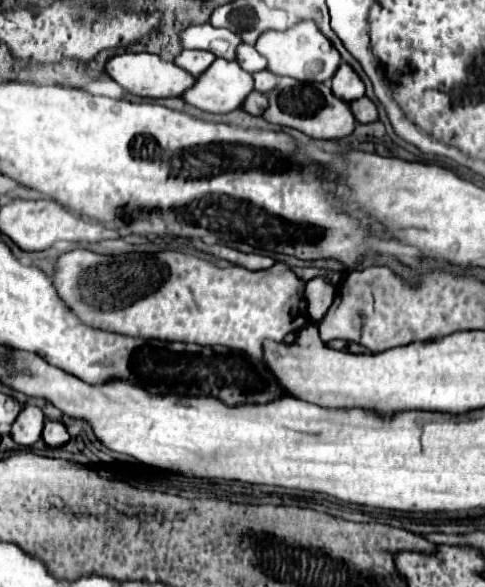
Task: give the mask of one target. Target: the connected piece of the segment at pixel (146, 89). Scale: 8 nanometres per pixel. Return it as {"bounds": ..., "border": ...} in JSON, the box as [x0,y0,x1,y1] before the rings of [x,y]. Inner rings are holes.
{"bounds":[106,54,194,98],"border":[[[120,54],[106,62],[106,74],[120,84],[126,92],[140,96],[140,98],[172,98],[180,96],[184,90],[188,90],[194,84],[194,76],[186,70],[178,68],[174,62],[164,62],[156,54]]]}

